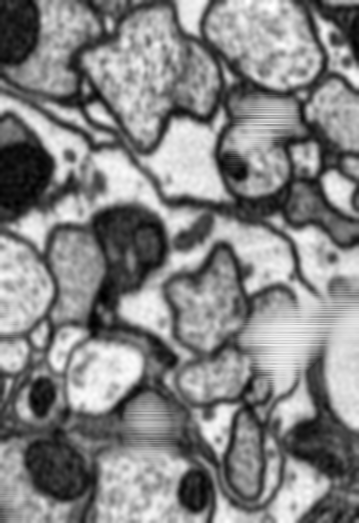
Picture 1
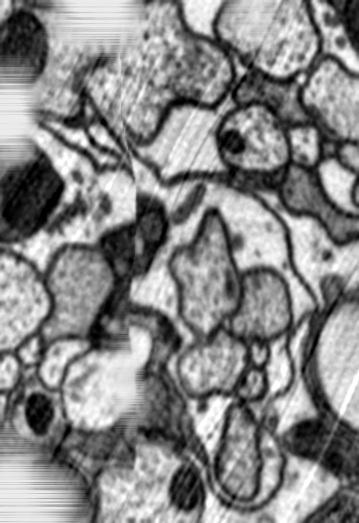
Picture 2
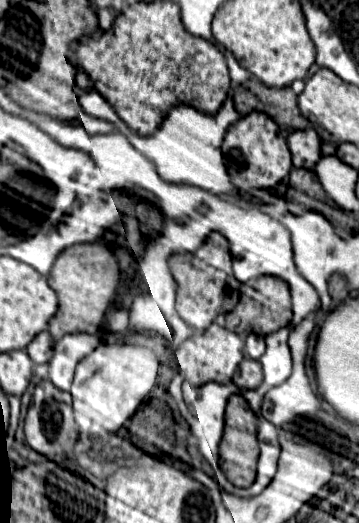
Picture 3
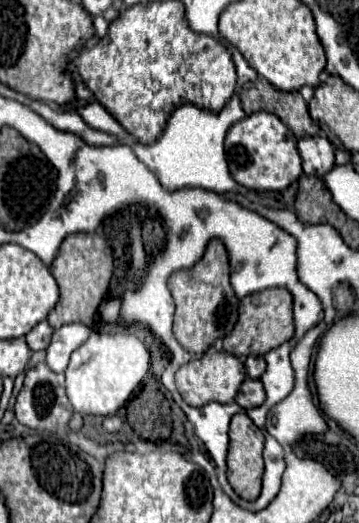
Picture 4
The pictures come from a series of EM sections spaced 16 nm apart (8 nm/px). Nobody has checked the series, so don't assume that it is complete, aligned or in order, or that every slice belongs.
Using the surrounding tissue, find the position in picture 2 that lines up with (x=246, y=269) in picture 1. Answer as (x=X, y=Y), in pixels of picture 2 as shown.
(x=235, y=239)

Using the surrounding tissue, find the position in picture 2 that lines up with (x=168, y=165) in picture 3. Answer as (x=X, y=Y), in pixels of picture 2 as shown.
(x=167, y=164)

